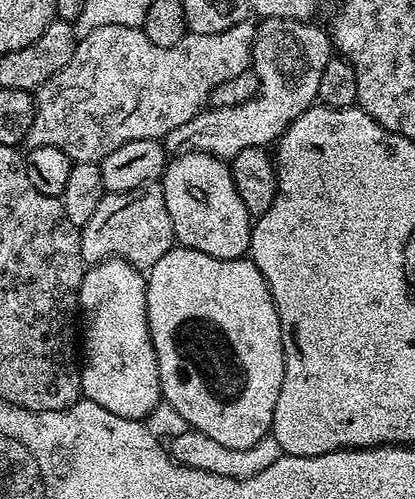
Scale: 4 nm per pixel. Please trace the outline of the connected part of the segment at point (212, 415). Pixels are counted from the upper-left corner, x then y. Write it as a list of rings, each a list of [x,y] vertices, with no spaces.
[[[173,246],[154,266],[147,269],[146,310],[148,311],[148,329],[152,345],[156,351],[158,362],[158,378],[160,379],[160,394],[163,403],[174,406],[182,418],[186,418],[189,429],[206,434],[206,438],[214,438],[218,446],[230,446],[233,453],[239,454],[247,448],[252,448],[263,436],[267,437],[272,430],[274,406],[278,403],[278,390],[282,390],[284,377],[284,343],[282,342],[282,326],[278,322],[278,310],[274,306],[274,298],[268,289],[266,278],[258,270],[258,266],[251,258],[239,260],[223,260],[210,258],[210,254],[202,254],[193,248]]]

